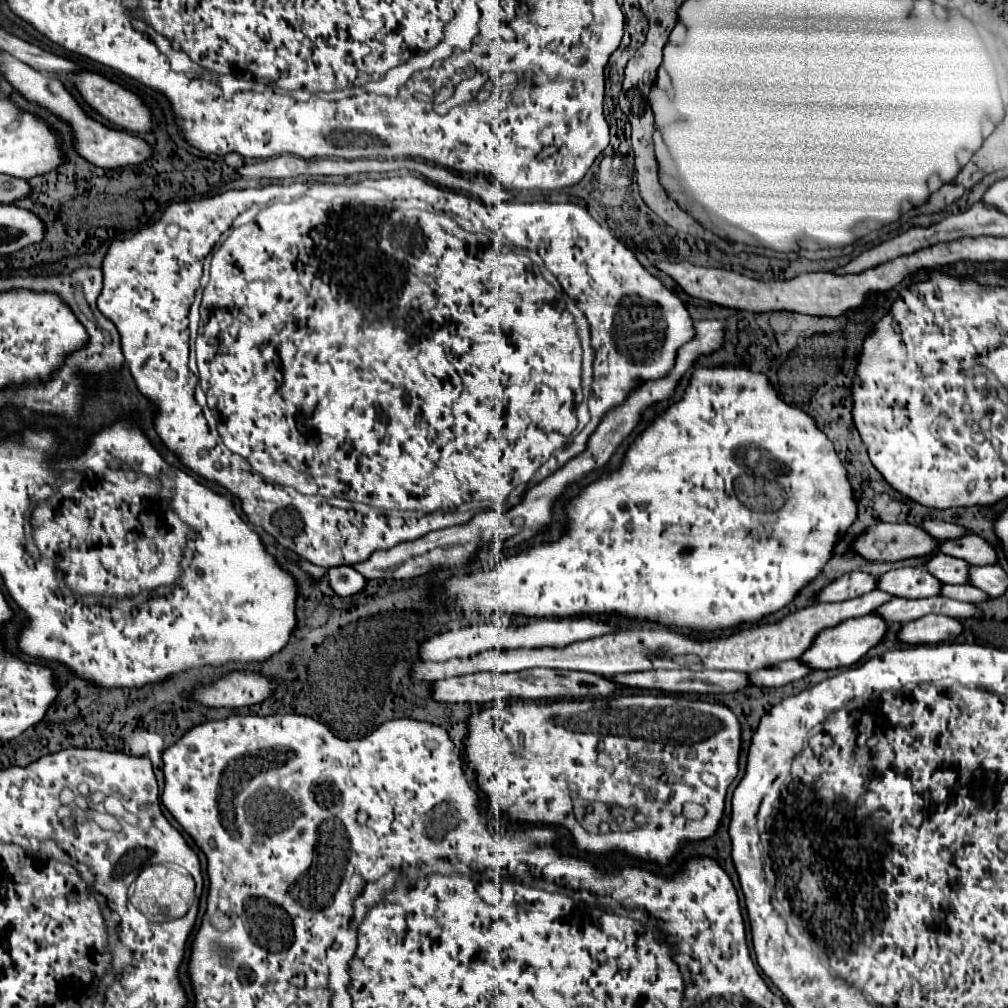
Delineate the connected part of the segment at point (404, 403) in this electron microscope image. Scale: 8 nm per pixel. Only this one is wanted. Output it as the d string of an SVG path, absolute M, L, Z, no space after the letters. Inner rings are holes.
M360 157L360 159L378 159L378 161L400 161L400 167L398 167L398 169L390 169L390 171L370 171L370 173L352 173L352 175L296 175L296 177L291 177L291 178L286 178L286 179L283 179L283 180L282 180L282 182L280 182L280 183L278 183L278 184L272 184L272 185L268 185L268 186L265 186L265 187L263 187L263 188L257 188L257 187L258 187L258 179L256 179L256 178L251 178L251 179L250 179L250 180L249 180L249 186L248 186L248 188L251 188L251 189L245 189L245 188L246 188L246 185L245 185L245 180L244 180L244 179L242 179L242 178L239 178L239 179L237 179L237 180L236 180L236 181L233 181L233 182L230 182L230 183L228 183L228 185L225 185L225 186L224 186L224 187L222 187L222 189L220 189L220 191L218 191L218 192L223 192L223 193L220 193L220 195L216 195L216 197L210 197L210 198L209 198L209 197L207 197L207 198L203 198L203 199L200 199L200 200L188 200L188 201L181 201L181 202L171 202L171 203L170 203L170 204L169 204L169 206L168 206L168 209L166 209L166 213L164 213L164 215L162 215L162 217L160 217L160 221L158 221L158 223L154 223L154 225L150 225L150 227L146 227L146 229L142 229L142 231L138 231L138 233L136 233L136 235L132 235L132 237L130 237L130 239L124 239L124 241L114 241L114 243L112 243L112 245L110 245L110 249L108 249L108 253L106 253L106 259L104 259L104 265L102 265L102 273L104 273L104 289L102 289L102 295L100 295L100 297L98 297L98 309L100 309L100 311L102 311L102 315L104 315L104 317L108 317L108 319L110 319L110 321L112 321L112 323L114 323L114 325L116 325L116 329L118 329L118 333L120 333L120 339L122 339L122 351L124 351L124 359L126 359L126 365L128 365L128 369L130 369L130 373L132 373L132 377L134 377L134 381L136 381L136 385L138 385L138 389L140 389L140 393L144 393L144 395L146 395L146 397L150 397L150 399L152 399L152 401L154 401L154 403L158 403L158 405L156 405L156 407L158 407L158 417L154 417L154 425L156 425L156 431L158 431L158 435L160 435L160 437L162 437L162 441L164 441L164 443L166 443L166 445L168 445L168 449L172 449L172 451L174 451L174 453L178 453L178 457L180 457L180 459L182 459L182 463L184 463L184 465L186 465L186 467L190 467L190 469L192 469L192 471L194 471L194 473L198 473L198 475L202 475L202 477L206 477L206 479L210 479L210 481L216 481L216 483L220 483L220 485L224 485L224 487L226 487L226 489L228 489L228 491L230 491L230 493L234 493L234 495L236 495L236 497L240 497L240 501L242 501L242 509L244 509L244 513L246 513L246 515L248 515L248 519L250 519L250 523L252 523L252 525L258 525L258 527L262 527L262 529L266 529L266 531L268 531L268 533L270 533L270 535L274 535L274 537L276 537L276 541L278 541L278 543L280 543L280 545L284 545L284 547L288 547L288 549L292 549L292 551L294 551L294 553L298 553L298 555L300 555L300 557L304 557L304 559L306 559L306 561L310 561L310 563L314 563L314 565L318 565L318 567L326 567L326 569L330 569L330 567L338 567L338 565L352 565L352 563L362 563L362 561L366 561L366 559L368 559L368 557L370 557L370 555L372 555L372 553L374 553L374 551L380 551L380 549L390 549L390 547L394 547L394 545L398 545L398 543L402 543L402 541L410 541L410 539L418 539L418 537L422 537L422 535L424 535L424 533L428 533L428 531L434 531L434 529L440 529L440 527L442 527L442 525L440 525L440 523L444 523L444 527L448 527L448 525L454 525L454 523L464 523L464 521L468 521L468 519L470 519L470 517L472 517L472 515L474 515L474 513L476 513L476 511L478 511L478 509L476 509L476 507L464 507L464 509L456 509L456 507L458 507L458 505L462 505L462 503L466 503L466 501L486 501L486 499L490 499L490 501L492 501L492 503L496 503L496 505L500 505L500 503L501 503L501 509L502 509L502 510L504 510L504 508L505 508L505 504L506 504L506 497L508 497L508 493L510 493L510 491L512 491L512 489L514 489L514 487L516 487L516 485L526 485L526 483L528 483L528 481L530 481L530 479L532 479L532 475L534 475L534 471L536 471L536 469L538 469L538 475L536 475L536 477L534 477L534 481L532 481L532 483L538 483L538 481L542 481L542 479L544 479L544 477L548 477L548 475L550 475L550 473L554 473L554 471L556 471L556 469L558 469L558 467L562 467L562 465L564 465L564 463L566 463L566 461L568 461L568 459L572 459L572 457L574 457L574 455L578 455L578 453L580 453L580 451L584 451L584 447L586 447L586 441L588 441L588 437L590 437L590 433L592 433L592 431L594 431L594 427L596 427L596 425L598 425L598 423L600 423L600 419L602 419L602 415L604 415L604 413L606 413L606 411L608 411L608 409L612 409L612 407L614 407L614 405L618 405L618 403L622 403L622 401L624 401L624 399L626 399L626 395L628 395L628 391L630 391L630 389L632 389L632 387L634 387L634 385L638 385L638 383L642 383L642 381L646 381L646 379L658 379L658 377L664 377L664 375L666 375L666 373L668 373L668 371L670 371L670 367L672 367L672 365L674 365L674 357L676 357L676 349L678 349L678 347L680 347L680 345L684 345L684 343L686 343L686 341L690 341L690 339L692 339L692 337L694 337L694 327L692 327L692 319L690 319L690 315L688 315L688 311L686 311L686 307L684 307L684 303L682 303L682 301L680 301L680 299L678 299L678 297L676 297L676 295L674 295L674 293L672 293L672 291L670 291L670 289L666 289L666 287L664 287L664 285L662 285L662 283L660 283L660 281L658 281L658 279L656 279L656 277L654 277L654 275L650 275L650 273L648 273L648 271L646 271L646 269L644 269L644 267L642 267L642 265L640 265L640 261L638 261L638 259L636 259L636 255L634 255L634 253L632 253L632 251L630 251L630 249L628 249L628 247L626 247L626 245L624 245L624 243L622 243L622 241L620 241L620 239L616 239L616 237L614 237L614 235L612 235L612 231L608 231L608 229L604 229L604 227L602 227L602 225L600 225L600 223L596 223L596 221L594 221L594 219L592 219L592 215L590 215L590 213L588 213L588 211L586 211L586 209L582 209L582 207L580 207L580 205L574 205L574 203L550 203L550 202L546 202L546 201L538 201L538 202L533 202L533 203L521 203L521 202L518 202L518 201L514 201L514 200L510 200L510 201L504 201L504 202L503 202L503 203L500 203L500 205L486 205L486 203L482 203L482 201L481 201L481 200L479 200L479 199L476 199L476 197L470 197L470 195L464 195L464 193L462 193L462 192L460 192L460 193L458 193L458 192L456 192L456 191L453 191L453 190L451 190L451 189L447 189L447 188L443 188L443 187L440 187L440 186L436 186L436 184L433 184L433 183L432 183L432 182L430 182L430 181L429 181L429 180L426 180L426 179L425 179L425 178L424 178L424 177L422 177L422 176L418 176L418 175L404 175L404 170L405 170L405 169L404 169L404 159L406 159L406 158L403 158L403 157L401 157L401 158L400 158L400 159L384 159L384 157ZM320 177L332 177L332 179L340 179L340 181L318 181L318 179L320 179ZM392 177L394 177L394 191L396 191L396 187L398 187L398 191L402 191L402 189L404 189L404 193L402 193L402 199L400 199L400 203L398 203L398 201L390 201L390 199L388 199L388 197L386 197L386 195L384 195L384 193L382 193L382 191L378 191L378 193L374 193L374 195L372 195L372 193L370 193L370 195L368 195L368 199L358 199L358 201L344 201L344 199L336 199L336 201L330 201L330 199L334 199L334 187L332 187L332 185L354 185L354 183L358 183L358 185L364 185L364 179L366 179L366 178L369 178L369 179L372 179L372 181L380 181L380 179L392 179ZM209 254L211 254L211 258L212 258L212 269L210 269L210 268L207 268L207 258L205 258L205 259L204 259L204 257L206 257L206 256L207 256L207 255L209 255ZM542 275L556 275L556 279L558 279L558 283L560 283L560 287L562 287L562 291L564 291L564 293L566 293L566 295L568 295L568 297L570 297L570 299L574 299L574 301L576 301L576 305L578 305L578 307L577 307L577 306L576 306L576 305L575 305L575 304L574 304L574 303L572 303L572 302L571 302L571 303L570 303L570 302L569 302L569 303L567 303L567 304L566 304L566 299L564 299L564 295L562 295L562 293L558 293L558 291L557 291L557 290L556 290L556 289L555 289L555 288L554 288L554 287L553 287L553 286L552 286L552 285L550 285L550 283L548 283L548 281L546 281L546 279L544 279L544 277L542 277ZM209 276L210 276L210 281L208 281L208 285L206 285L206 289L204 289L204 299L202 299L202 295L203 295L203 289L202 289L202 288L200 288L200 289L199 289L199 290L197 290L197 292L196 292L196 289L198 289L198 287L200 287L200 277L202 277L202 278L209 278ZM195 340L196 340L196 359L198 359L198 371L200 371L200 386L199 386L199 385L197 385L197 386L196 386L196 387L200 387L200 389L201 389L201 387L202 387L202 389L204 389L204 392L203 392L203 390L202 390L202 393L204 393L204 397L208 397L208 403L214 403L214 405L212 405L212 407L214 407L214 411L216 411L216 407L218 407L218 416L217 416L217 415L216 415L216 414L215 414L215 412L214 412L214 411L213 411L213 410L211 410L211 409L210 409L210 411L212 411L212 415L214 415L214 417L216 417L216 429L217 429L217 423L218 423L218 431L220 431L220 435L222 435L222 441L224 441L224 444L223 444L223 442L222 442L222 441L221 441L221 438L220 438L220 436L219 436L219 434L218 434L218 433L216 433L216 435L212 435L212 431L210 431L210 427L208 427L208 428L209 428L209 433L208 433L208 435L207 435L207 436L206 436L206 419L204 419L204 415L202 415L202 407L200 407L200 405L198 405L198 403L196 403L196 399L194 399L194 387L195 387L195 384L198 384L198 377L197 377L197 376L196 376L196 375L195 375L195 374L193 374L193 373L192 373L192 371L190 371L190 369L188 369L188 353L190 353L190 351L191 351L191 352L193 352L193 351L194 351L194 350L195 350ZM568 439L570 439L570 443L568 443L568 445L566 445L566 447L564 447L564 449L558 449L558 450L560 450L560 451L561 451L561 450L562 450L562 453L556 453L556 455L552 455L552 451L554 451L554 449L556 449L556 447L562 447L562 443L566 443L566 441L568 441ZM550 455L552 455L552 459L554 459L554 461L552 461L552 463L550 463L550 461L548 461L548 457L550 457ZM334 497L340 497L340 499L348 499L348 501L350 501L350 505L346 505L346 507L348 507L348 509L344 509L344 507L338 507L338 505L336 505L336 503L332 503L332 501L330 501L330 499L334 499ZM386 511L393 511L393 512L395 512L395 514L396 514L396 513L398 513L398 512L399 512L399 511L422 511L422 513L426 513L426 515L422 515L422 517L414 517L414 519L396 519L396 517L392 517L392 515L388 515L388 513L386 513Z

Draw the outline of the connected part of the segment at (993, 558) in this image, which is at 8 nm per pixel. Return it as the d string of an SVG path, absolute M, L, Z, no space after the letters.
M966 535L960 539L944 541L940 551L960 557L960 559L968 561L970 565L996 565L998 563L994 545L988 543L986 539L982 539L980 535Z

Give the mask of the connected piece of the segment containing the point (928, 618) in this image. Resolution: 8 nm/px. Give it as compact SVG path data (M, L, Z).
M924 615L904 623L898 631L898 639L910 645L936 645L942 641L954 641L962 631L964 625L958 619L948 615Z

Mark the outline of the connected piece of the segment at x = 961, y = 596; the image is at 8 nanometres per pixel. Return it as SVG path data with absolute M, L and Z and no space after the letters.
M946 585L942 587L942 595L968 603L984 603L990 599L984 591L978 591L978 587L970 587L970 585Z

